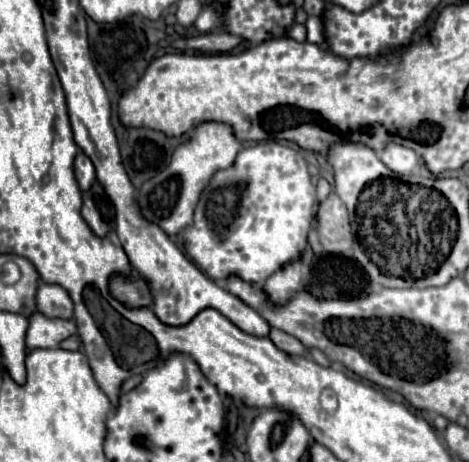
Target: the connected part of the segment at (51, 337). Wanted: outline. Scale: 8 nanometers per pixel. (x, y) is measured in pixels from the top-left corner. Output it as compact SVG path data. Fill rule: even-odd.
M35 312L29 318L27 328L27 348L57 348L65 338L77 332L77 326L73 320L63 318L47 318L39 312Z

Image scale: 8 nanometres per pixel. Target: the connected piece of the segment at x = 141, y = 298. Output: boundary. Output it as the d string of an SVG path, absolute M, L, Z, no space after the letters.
M115 278L111 282L111 290L113 296L121 302L125 302L125 306L151 306L151 296L149 296L149 288L143 280L125 280L125 278Z

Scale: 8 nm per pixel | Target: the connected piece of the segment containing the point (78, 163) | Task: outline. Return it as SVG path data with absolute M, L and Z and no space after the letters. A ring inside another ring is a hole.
M79 152L77 156L75 156L75 178L77 178L77 182L79 182L79 188L81 190L87 190L91 184L93 184L93 180L95 180L95 168L93 168L93 162L89 160L89 156L87 154L83 154L83 152Z

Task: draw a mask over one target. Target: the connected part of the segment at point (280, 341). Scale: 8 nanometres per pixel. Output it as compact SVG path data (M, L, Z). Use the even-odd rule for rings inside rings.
M271 328L271 334L269 338L275 342L277 348L285 350L287 354L299 354L299 356L309 356L309 350L297 340L293 338L291 334L285 334L283 330L277 330L277 328Z

